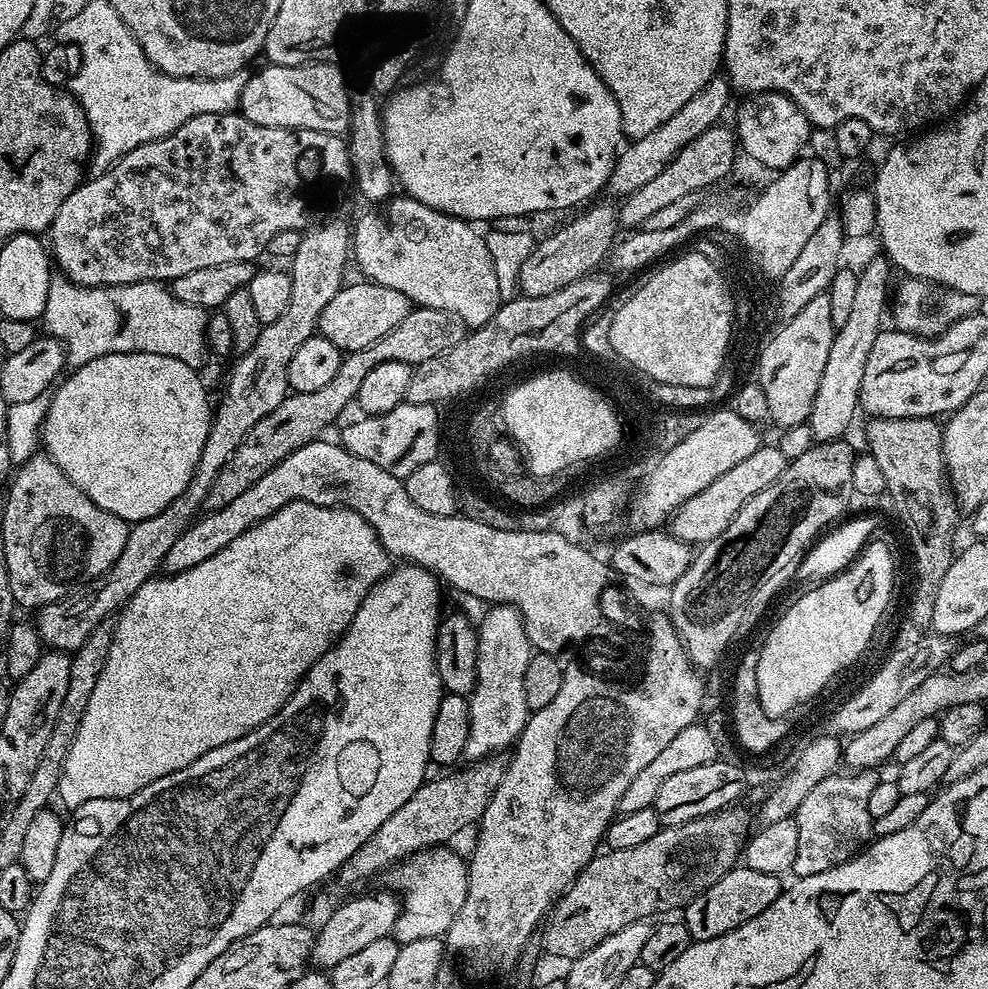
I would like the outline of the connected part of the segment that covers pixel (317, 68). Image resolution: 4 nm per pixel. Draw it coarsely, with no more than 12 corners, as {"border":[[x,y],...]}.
{"border":[[268,64],[238,111],[258,126],[347,133],[340,64]]}

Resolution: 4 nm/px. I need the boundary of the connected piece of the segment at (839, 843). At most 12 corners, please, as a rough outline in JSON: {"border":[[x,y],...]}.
{"border":[[872,770],[826,777],[798,806],[793,877],[873,839]]}

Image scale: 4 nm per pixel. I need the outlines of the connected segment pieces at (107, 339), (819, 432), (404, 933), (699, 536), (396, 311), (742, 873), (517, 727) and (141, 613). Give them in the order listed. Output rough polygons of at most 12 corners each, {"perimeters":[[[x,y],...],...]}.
{"perimeters":[[[53,275],[42,317],[73,369],[166,354],[203,369],[209,313],[158,280]],[[877,254],[836,329],[806,421],[841,439],[885,327],[894,269]],[[451,847],[395,869],[401,944],[440,938],[466,902],[468,866]],[[775,443],[714,478],[672,515],[671,534],[710,543],[789,463]],[[345,283],[319,335],[344,354],[390,334],[414,307],[402,290]],[[737,866],[682,912],[693,941],[758,918],[781,877]],[[511,604],[476,628],[463,759],[515,745],[534,649]],[[295,500],[116,620],[60,779],[126,800],[274,718],[389,571]]]}

